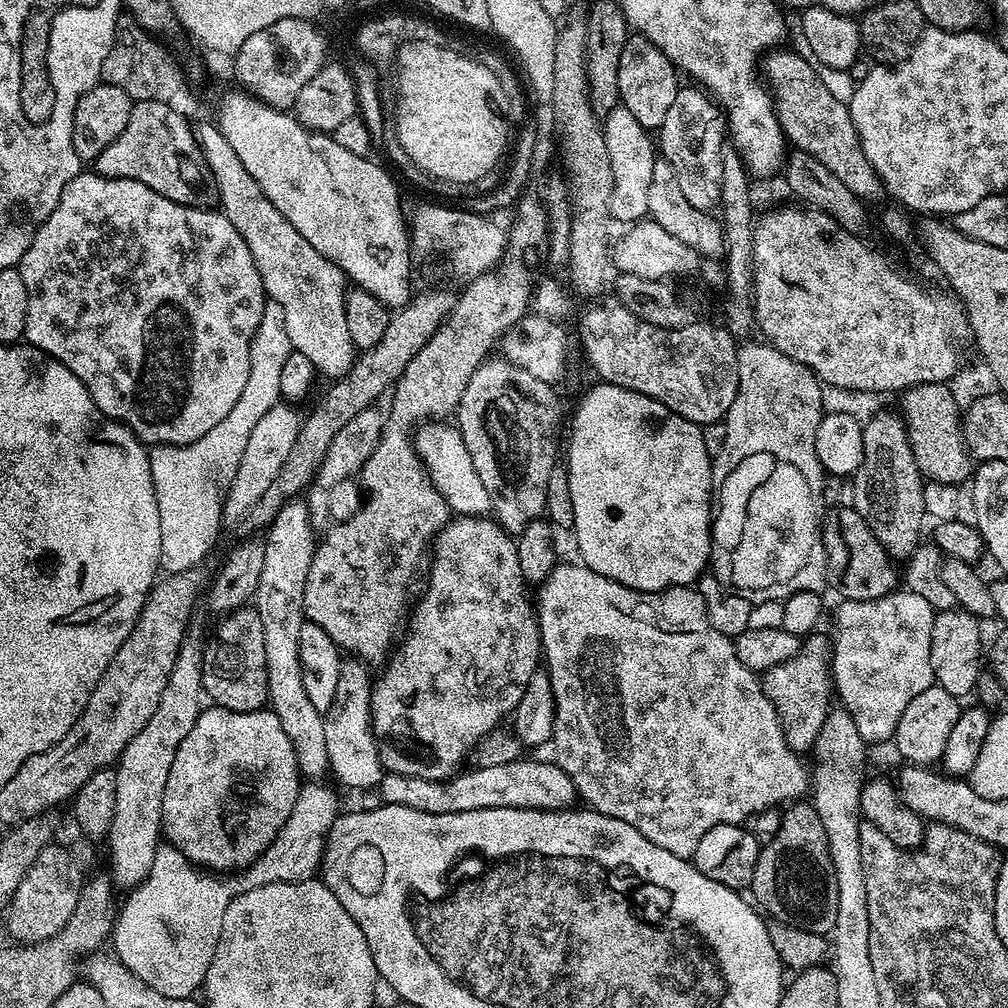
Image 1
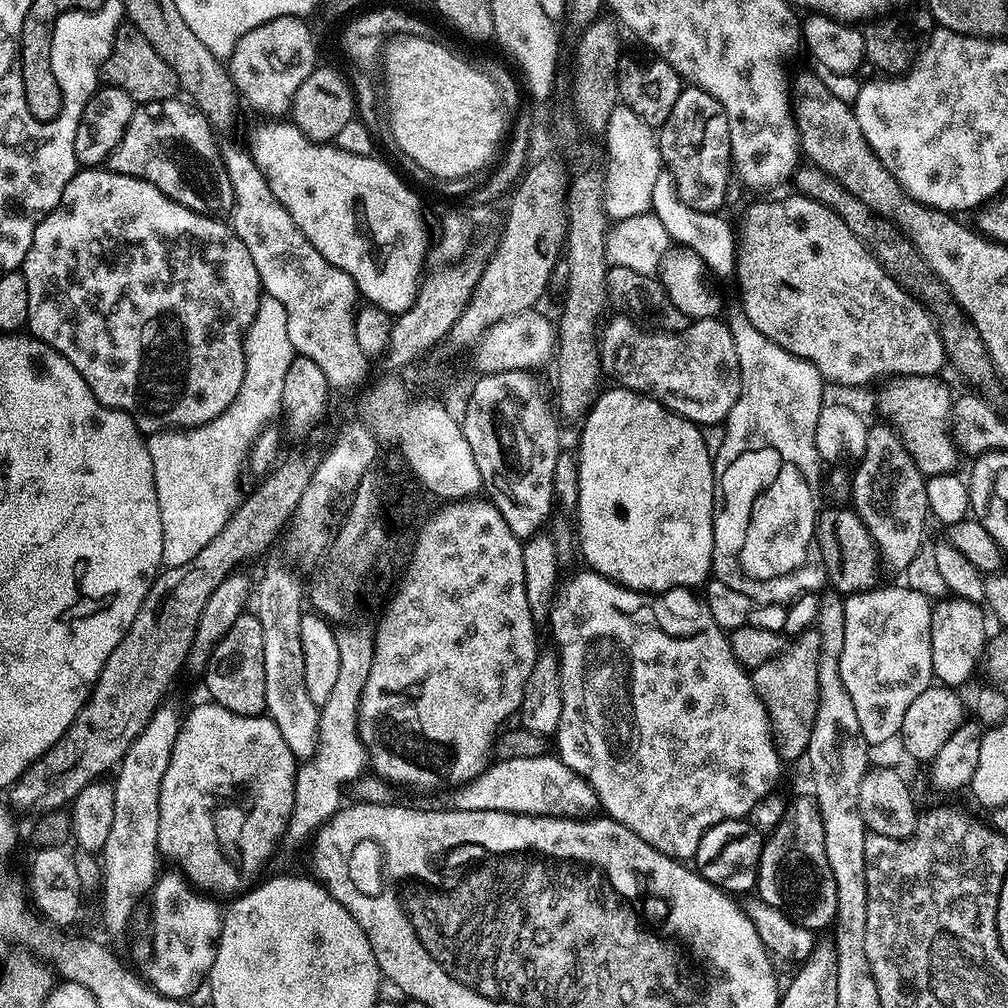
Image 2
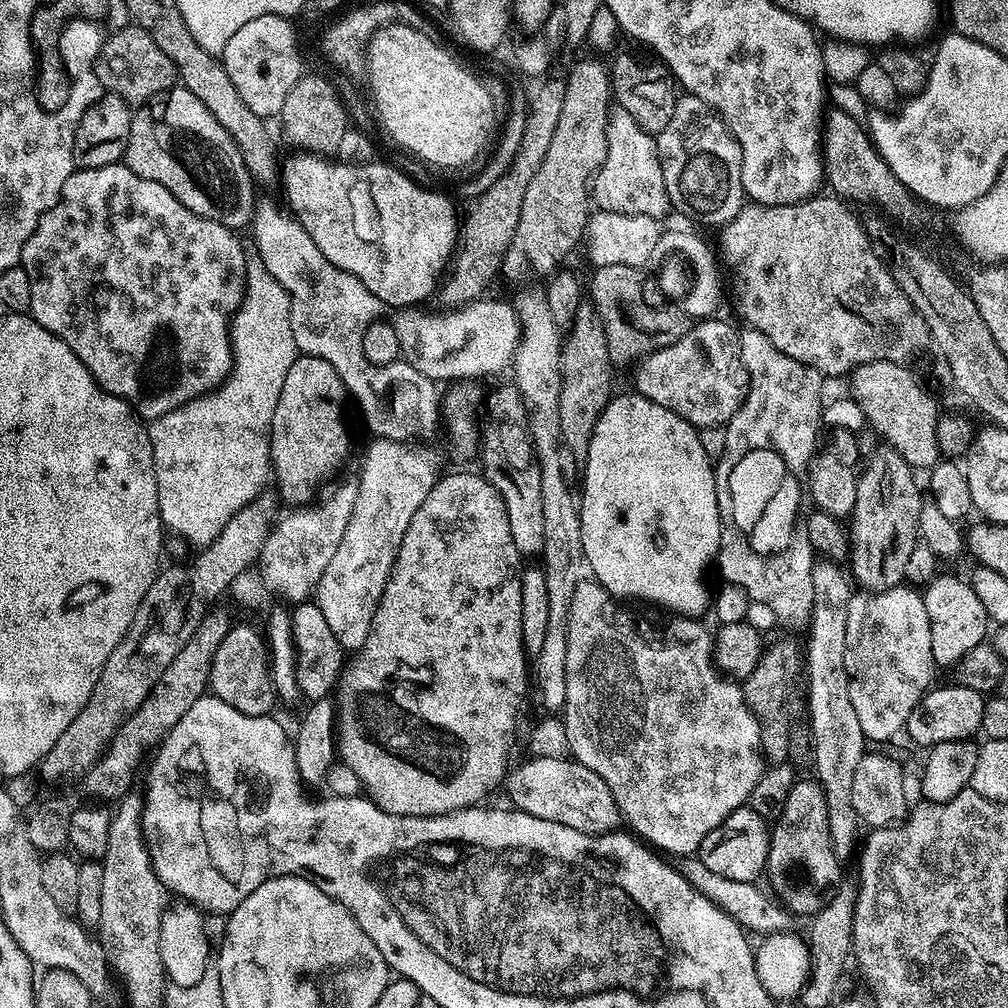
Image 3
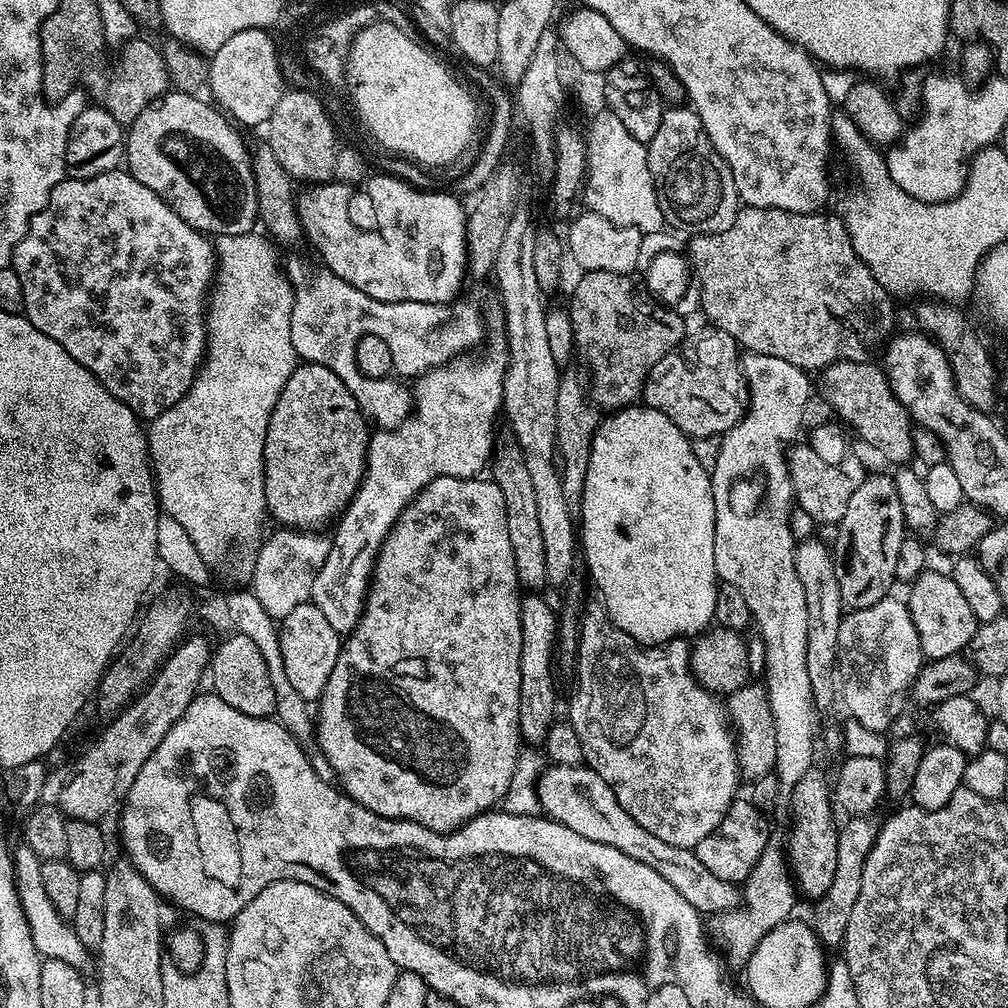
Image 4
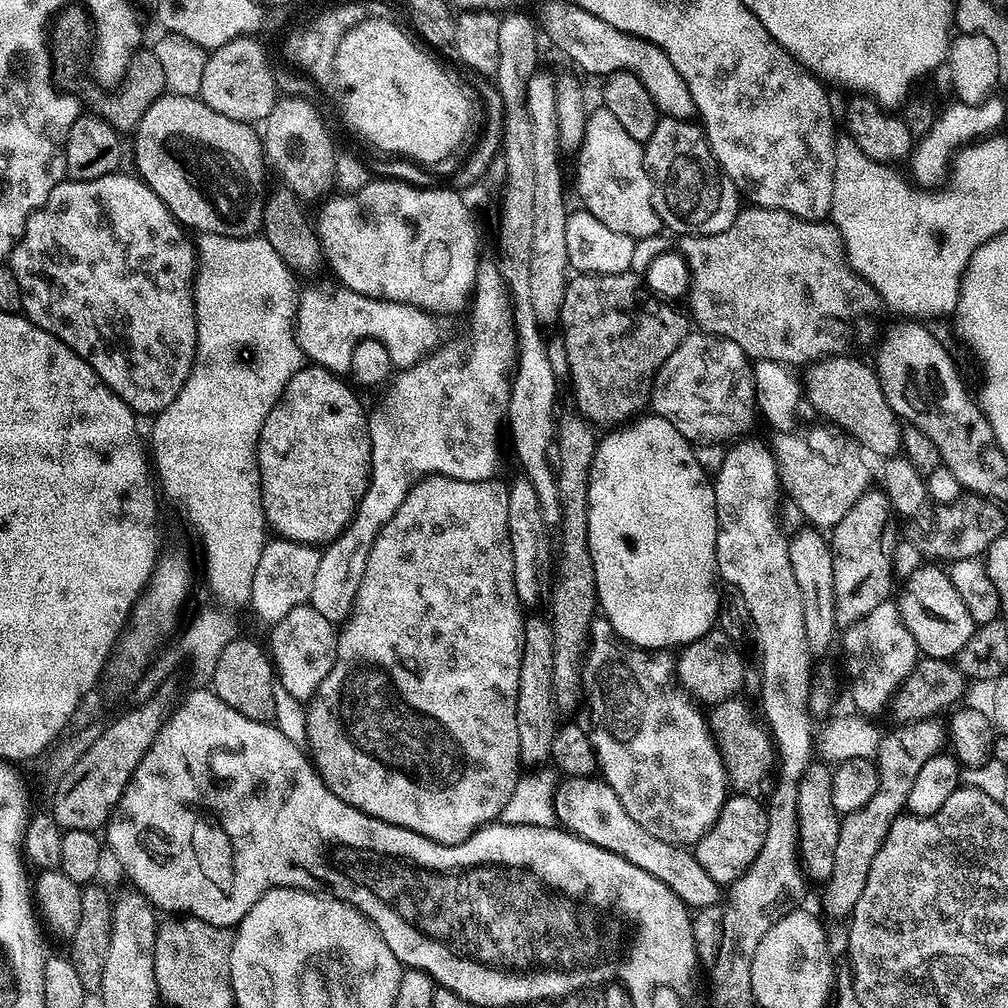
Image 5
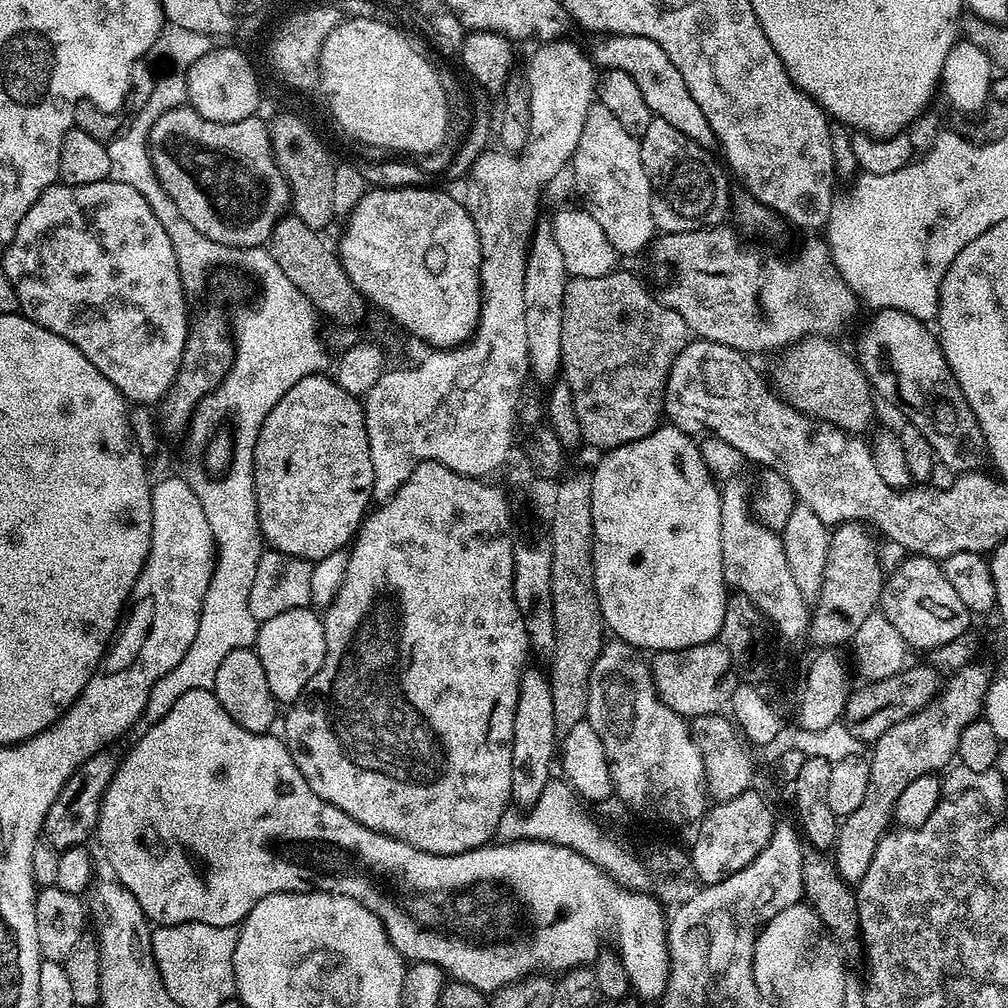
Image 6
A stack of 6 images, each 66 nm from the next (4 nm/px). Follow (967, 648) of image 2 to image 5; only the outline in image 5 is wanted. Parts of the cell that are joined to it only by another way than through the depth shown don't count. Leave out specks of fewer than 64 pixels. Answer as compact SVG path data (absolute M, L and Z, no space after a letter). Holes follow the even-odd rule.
M921 566L902 580L904 589L898 599L899 612L906 630L913 635L914 642L924 656L952 660L958 650L970 642L978 625L972 620L967 604L954 588L949 573L943 567L932 567L936 568Z

